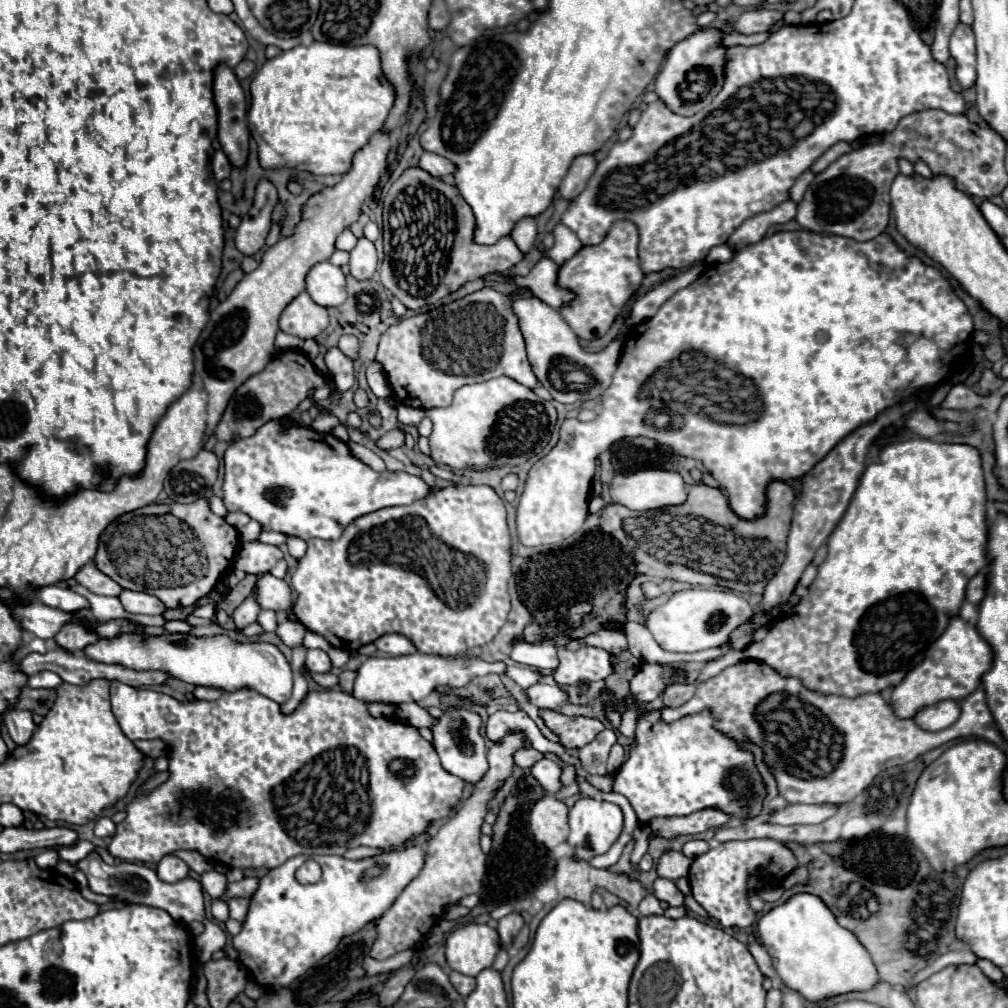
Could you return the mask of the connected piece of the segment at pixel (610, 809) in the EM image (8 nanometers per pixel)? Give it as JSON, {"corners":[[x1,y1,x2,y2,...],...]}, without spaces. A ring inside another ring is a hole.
{"corners":[[580,798,568,814,568,824,570,824,570,834,568,834,568,844,574,848,576,856,582,860,590,860,592,856,604,854,610,850,610,846,618,840,624,824,622,810,616,804,604,802,604,800,594,800,594,798]]}

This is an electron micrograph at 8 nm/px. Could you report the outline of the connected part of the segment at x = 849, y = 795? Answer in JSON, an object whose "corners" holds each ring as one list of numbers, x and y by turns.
{"corners":[[742,660,738,664,732,664,724,668,718,676,708,678,706,682,700,682,696,686,696,692,692,700,682,704,680,708,664,708,662,710,662,720,674,722,686,714,700,712,704,708,710,708,714,712,714,726,732,736,738,742,752,740,754,744,764,748,764,760,766,764,774,770,774,776,778,780,780,796,786,798,790,804,794,802,804,802,804,804,822,804,822,802,832,802,832,804,844,804,856,798,860,792,864,792,872,780,892,768,892,766,902,766,918,756,946,744,958,738,982,738,998,748,1004,750,1006,742,1000,736,998,730,984,730,986,726,992,724,992,714,986,706,984,690,978,688,970,696,964,698,962,702,962,714,958,722,952,726,954,730,940,730,940,732,928,732,922,730,914,720,898,720,890,708,888,702,882,700,880,694,864,694,858,698,844,698,844,696,824,696,820,692,812,692,802,686,800,680,796,678,782,678,774,668,770,668,764,662,756,660]]}

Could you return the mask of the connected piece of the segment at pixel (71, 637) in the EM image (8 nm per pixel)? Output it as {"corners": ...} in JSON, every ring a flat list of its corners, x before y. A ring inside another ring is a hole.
{"corners":[[72,622,72,624,66,624,66,626,58,632,58,636,56,636,54,640,56,640,56,646,64,648,66,652,76,654,76,652,82,652,88,644,94,644,94,642,98,640,98,636,92,634,92,632,88,632,88,630,86,630,84,626,80,626,78,622]]}

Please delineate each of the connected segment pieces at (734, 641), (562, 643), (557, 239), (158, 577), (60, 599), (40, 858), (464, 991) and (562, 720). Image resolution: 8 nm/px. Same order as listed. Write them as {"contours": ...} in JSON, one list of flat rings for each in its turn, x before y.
{"contours":[[[752,624,740,626,740,628,730,636,730,644,732,644,732,648,736,648,736,650,744,650,744,648,748,646,748,642,750,642,752,632,754,632,754,626,752,626]],[[556,634,552,640,560,664,554,672,550,672,550,676,558,686,586,686,596,680,606,680,614,672,610,652,594,646,580,646,578,650,570,650,570,634]],[[558,224,552,234,554,234,554,246,550,250,546,250,546,256,552,262,556,262,558,266,562,266,566,260,570,260,582,248,582,244,580,244,578,236,572,230,568,230,564,224]],[[200,498,194,504,176,504,176,502,150,504,146,508,120,516,106,528,106,532,100,538,94,566,126,590,148,592,160,598,166,604,166,608,186,608,186,606,194,606,200,598,210,594,218,578,230,568,238,544,240,544,238,530,210,510,208,498]],[[46,586,36,592,36,598,50,608,58,608,70,614,90,610,90,602,84,596,72,592,70,588,62,588,62,586]],[[42,850,40,854,36,854,34,856,34,860,36,860,36,864,40,866,40,868,54,868,54,850]],[[450,970,448,974,450,974,450,982,454,984,454,988,458,990,460,996,466,998,472,992,472,988,476,988,476,980,472,976,464,976,464,974,454,972,454,970]],[[540,710,540,716,544,718,548,728,552,728,556,734,560,734,562,744,570,746,570,748,582,748,584,744,592,742,600,730,604,730,604,722,600,722,600,720,568,718,568,716,556,714,552,710]]]}

